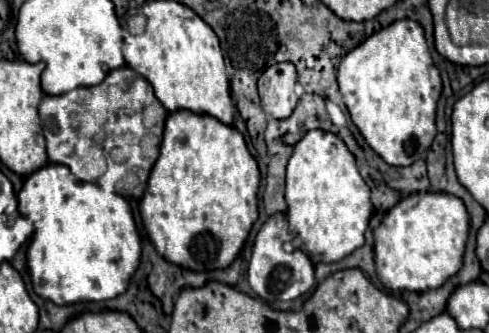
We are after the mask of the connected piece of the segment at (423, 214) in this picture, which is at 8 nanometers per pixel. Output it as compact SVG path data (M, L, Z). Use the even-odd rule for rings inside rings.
M427 191L399 199L399 203L383 217L381 225L375 229L375 265L381 283L391 291L407 289L417 293L441 287L451 275L455 275L461 269L467 233L469 233L469 213L459 197L449 193Z

